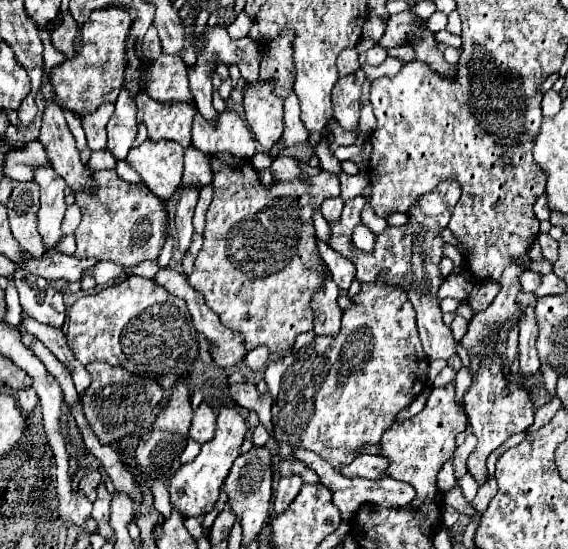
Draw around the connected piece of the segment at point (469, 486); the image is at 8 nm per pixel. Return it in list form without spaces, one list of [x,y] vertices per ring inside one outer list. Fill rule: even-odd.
[[[466,474],[464,478],[460,478],[460,480],[458,480],[458,486],[460,486],[460,490],[462,490],[464,498],[466,498],[468,502],[472,502],[472,498],[474,498],[474,496],[476,496],[476,492],[478,492],[476,480],[474,480],[470,474]]]

